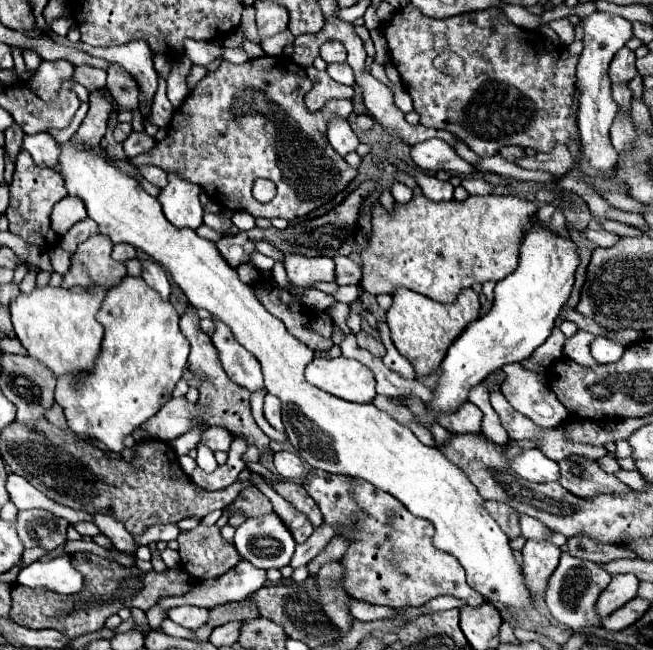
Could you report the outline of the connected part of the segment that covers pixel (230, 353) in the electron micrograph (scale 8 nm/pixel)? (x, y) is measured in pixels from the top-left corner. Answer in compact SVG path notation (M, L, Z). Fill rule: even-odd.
M213 316L213 322L215 322L215 334L211 340L221 356L221 364L223 364L223 370L227 372L227 376L235 384L249 388L251 394L257 390L265 390L263 372L261 372L261 366L255 360L255 356L235 340L233 332L229 328L225 328L225 324L219 318Z

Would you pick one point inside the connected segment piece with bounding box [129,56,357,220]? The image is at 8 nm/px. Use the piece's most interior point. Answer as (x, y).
(246, 121)

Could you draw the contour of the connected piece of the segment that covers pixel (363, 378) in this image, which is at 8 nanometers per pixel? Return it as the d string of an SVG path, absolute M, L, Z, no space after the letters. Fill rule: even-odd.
M315 356L305 368L305 378L319 390L349 402L371 402L377 394L373 372L361 362L345 356L333 360Z

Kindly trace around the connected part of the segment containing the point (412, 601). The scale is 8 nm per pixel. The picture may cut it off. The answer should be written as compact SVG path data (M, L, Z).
M311 470L303 482L307 494L317 502L325 520L349 520L349 516L361 516L361 528L357 532L341 532L355 542L345 552L345 568L349 568L349 594L355 600L369 604L407 608L423 606L437 596L455 596L471 608L479 608L485 600L467 584L463 566L449 556L433 548L433 524L415 518L397 498L381 492L369 482L349 480L345 476Z

